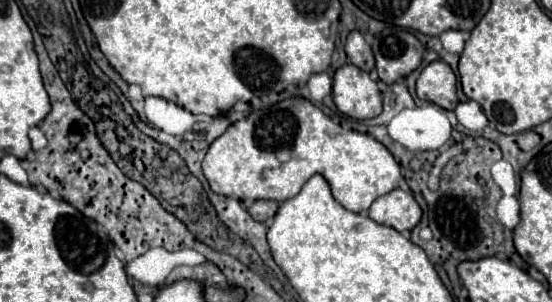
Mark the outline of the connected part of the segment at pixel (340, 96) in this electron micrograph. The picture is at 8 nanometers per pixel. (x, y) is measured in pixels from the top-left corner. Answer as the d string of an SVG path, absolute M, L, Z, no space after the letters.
M345 63L333 77L333 103L355 119L371 119L381 113L381 91L369 73Z

